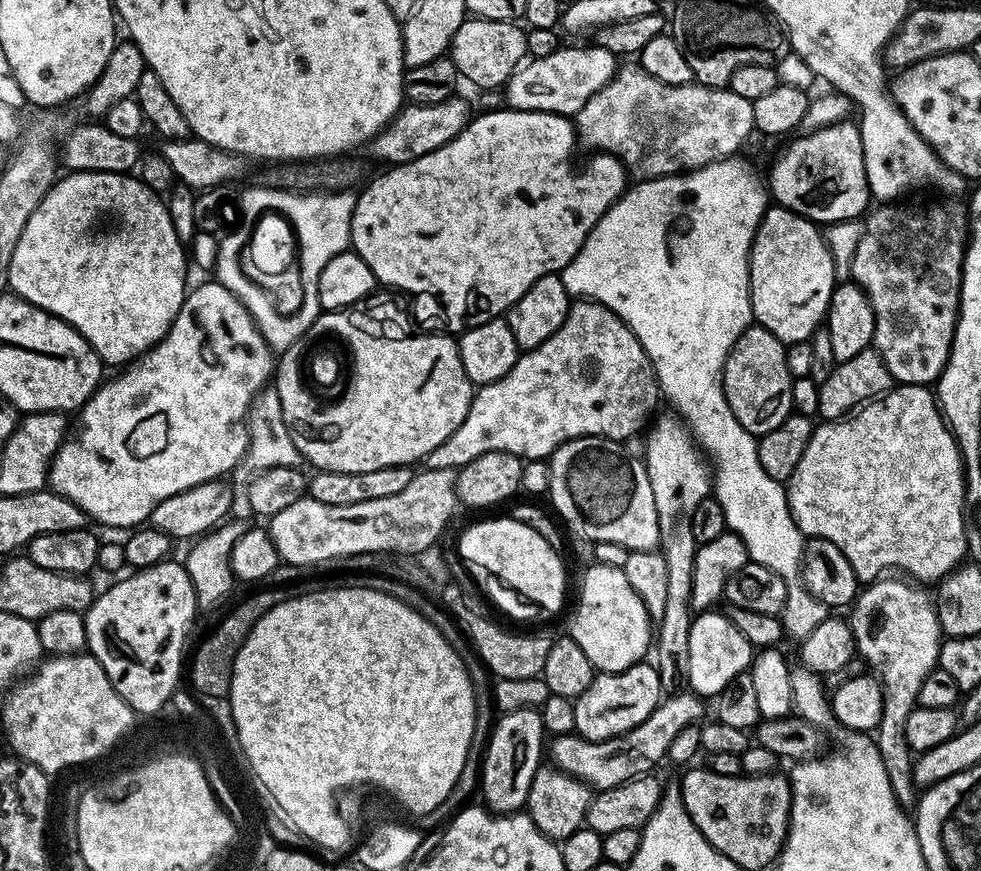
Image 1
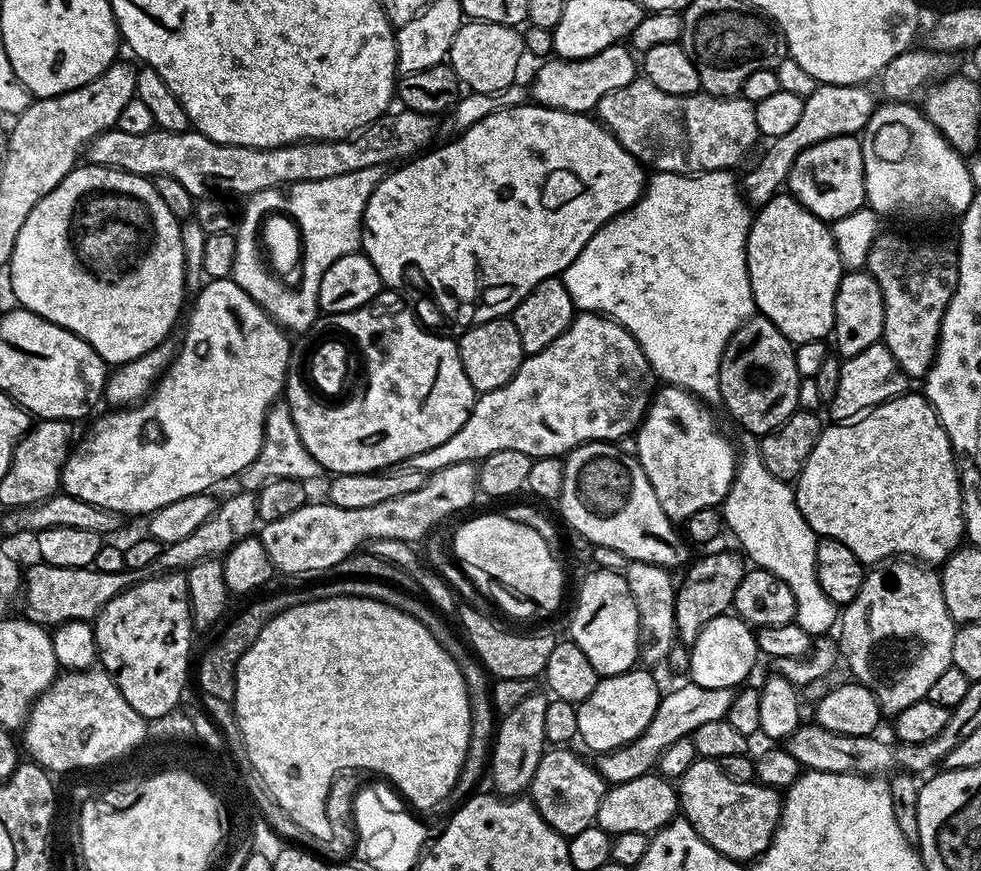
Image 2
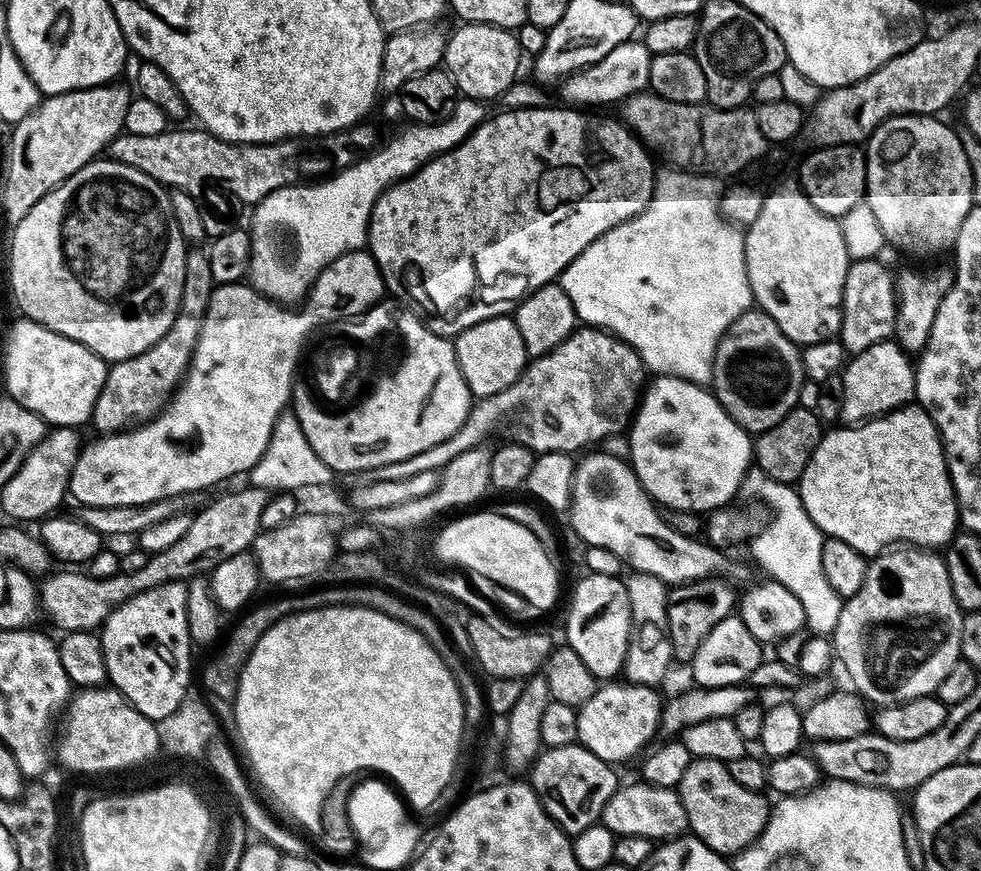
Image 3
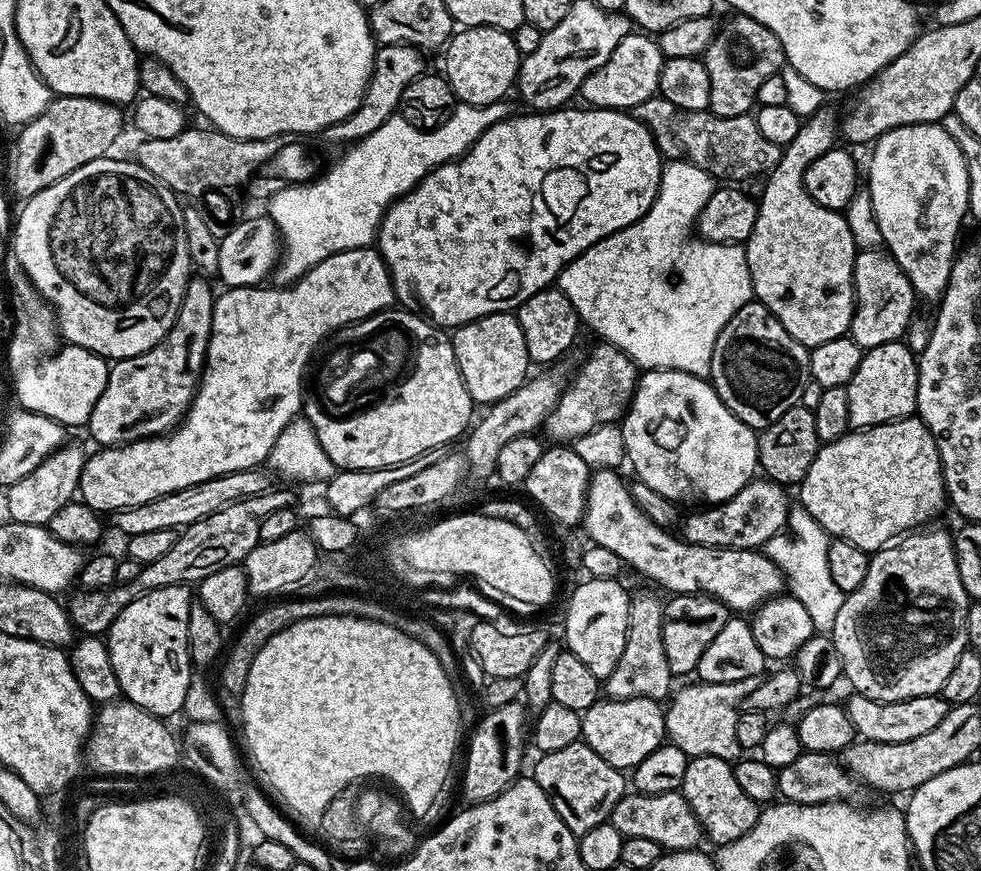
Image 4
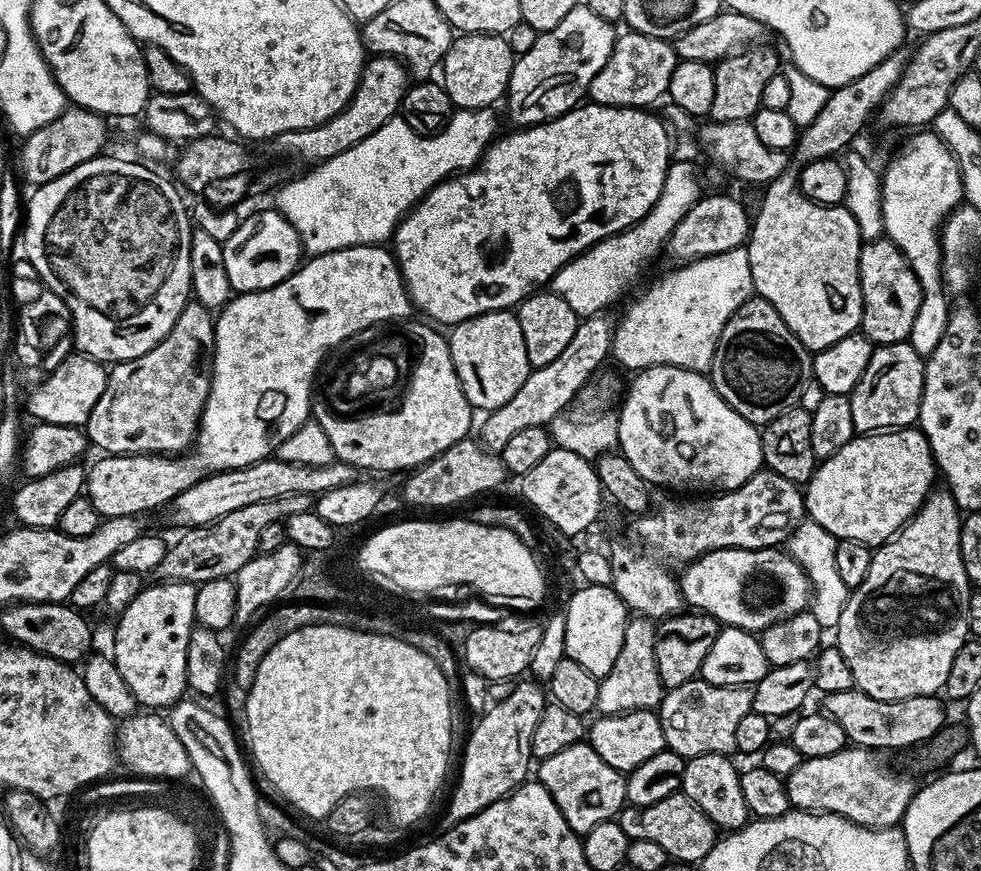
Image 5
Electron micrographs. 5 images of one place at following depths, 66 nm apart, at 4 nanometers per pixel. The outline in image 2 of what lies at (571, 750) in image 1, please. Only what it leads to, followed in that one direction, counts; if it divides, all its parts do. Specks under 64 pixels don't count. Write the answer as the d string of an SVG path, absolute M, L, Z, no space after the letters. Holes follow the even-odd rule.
M691 682L680 684L669 692L667 689L660 697L654 718L650 718L650 726L646 726L646 730L642 730L642 734L629 744L615 748L613 752L599 753L595 757L594 766L609 785L630 782L630 778L642 778L659 765L666 746L678 742L678 738L692 736L700 726L706 723L725 719L730 702L734 702L735 697L736 692L733 689L703 688Z

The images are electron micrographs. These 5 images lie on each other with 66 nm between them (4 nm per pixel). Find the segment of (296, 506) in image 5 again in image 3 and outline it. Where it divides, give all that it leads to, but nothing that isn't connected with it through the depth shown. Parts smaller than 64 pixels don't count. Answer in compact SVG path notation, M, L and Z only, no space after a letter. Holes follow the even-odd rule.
M243 487L237 492L228 492L209 504L207 501L192 516L190 530L186 530L186 534L182 534L174 546L151 553L146 566L142 566L142 570L134 570L134 574L121 571L110 578L94 578L84 570L60 570L64 572L53 571L45 575L38 584L43 615L49 616L53 626L61 628L61 633L91 632L99 629L108 615L130 598L163 584L203 577L216 569L218 562L226 562L226 558L234 558L234 554L249 551L256 536L262 531L260 519L262 510L266 510L270 494L261 488Z

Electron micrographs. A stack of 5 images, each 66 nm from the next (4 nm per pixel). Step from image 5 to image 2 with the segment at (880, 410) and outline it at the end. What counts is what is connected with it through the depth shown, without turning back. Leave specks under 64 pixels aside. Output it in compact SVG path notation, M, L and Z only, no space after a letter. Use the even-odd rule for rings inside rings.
M883 342L866 346L862 354L854 354L841 363L838 390L834 390L834 398L827 405L828 412L833 421L851 422L871 412L882 402L893 400L895 396L903 396L909 388L910 377L901 370L894 354L890 354Z

